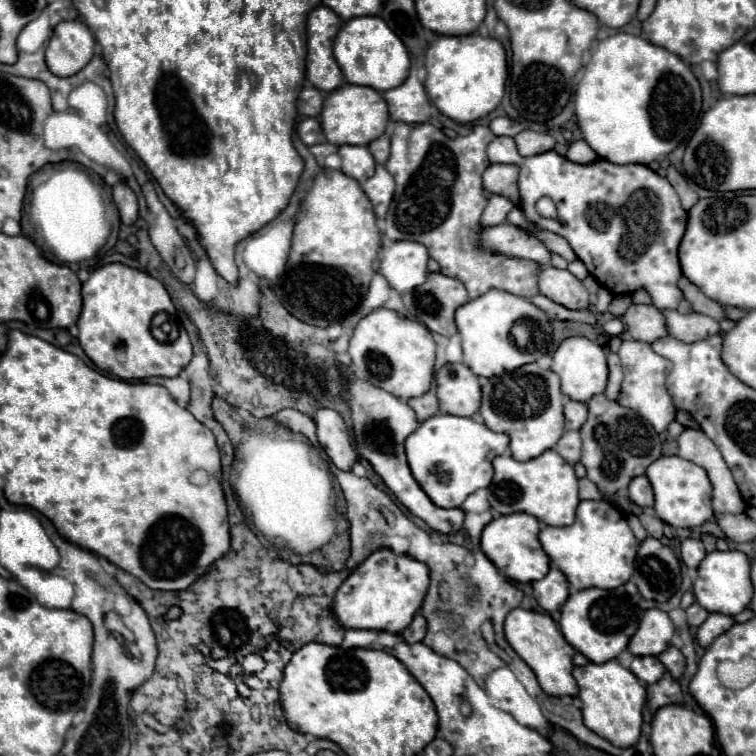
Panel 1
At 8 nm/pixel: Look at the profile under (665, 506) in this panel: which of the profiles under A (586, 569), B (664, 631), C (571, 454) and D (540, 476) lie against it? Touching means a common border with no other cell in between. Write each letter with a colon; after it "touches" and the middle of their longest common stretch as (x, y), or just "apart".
A: apart
B: apart
C: apart
D: apart

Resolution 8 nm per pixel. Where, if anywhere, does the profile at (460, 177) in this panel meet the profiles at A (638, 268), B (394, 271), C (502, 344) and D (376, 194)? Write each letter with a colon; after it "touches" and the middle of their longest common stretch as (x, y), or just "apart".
A: touches (486, 150)
B: touches (417, 242)
C: touches (504, 291)
D: touches (394, 190)

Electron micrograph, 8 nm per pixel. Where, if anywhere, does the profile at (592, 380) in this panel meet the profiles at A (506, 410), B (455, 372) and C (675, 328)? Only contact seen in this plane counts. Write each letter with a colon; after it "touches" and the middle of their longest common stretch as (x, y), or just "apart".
A: touches (559, 381)
B: apart
C: apart

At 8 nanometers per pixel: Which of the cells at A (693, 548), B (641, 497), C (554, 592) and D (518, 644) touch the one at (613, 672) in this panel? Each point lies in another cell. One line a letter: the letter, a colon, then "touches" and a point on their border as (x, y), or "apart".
A: apart
B: apart
C: apart
D: touches (575, 680)

